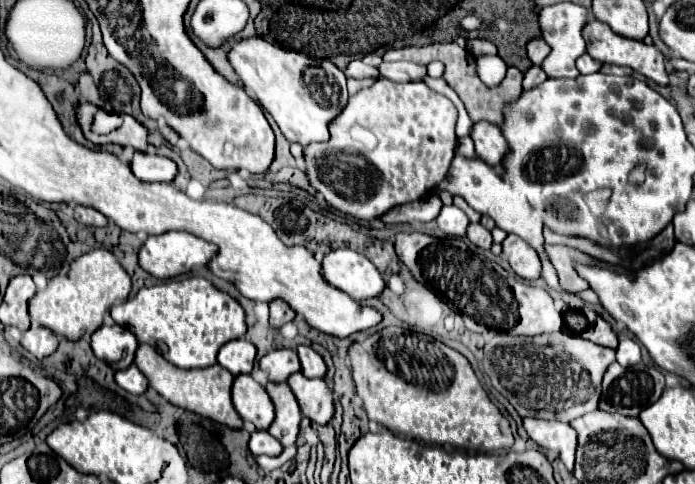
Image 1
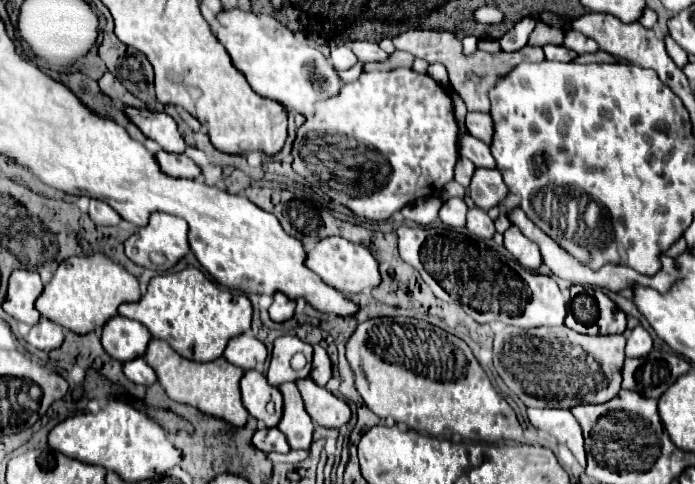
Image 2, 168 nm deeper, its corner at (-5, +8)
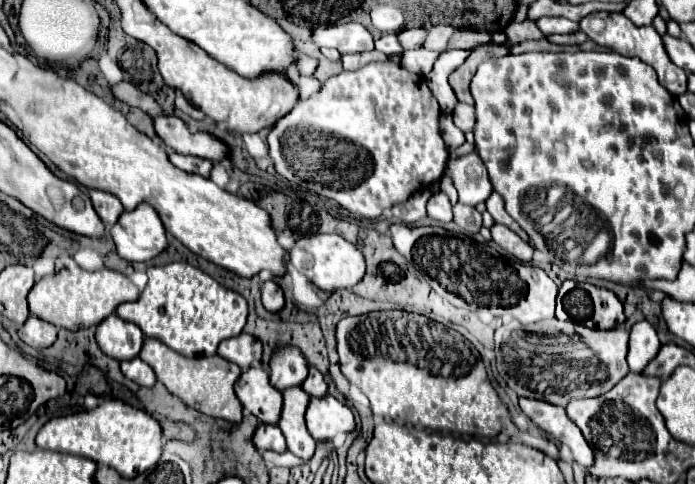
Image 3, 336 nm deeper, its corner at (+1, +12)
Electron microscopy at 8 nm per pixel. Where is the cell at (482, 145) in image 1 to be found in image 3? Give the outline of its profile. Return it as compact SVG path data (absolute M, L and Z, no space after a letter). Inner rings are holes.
M456 104L452 116L454 116L454 124L456 124L462 132L472 132L472 130L474 130L474 122L476 122L474 106L468 106L468 104Z

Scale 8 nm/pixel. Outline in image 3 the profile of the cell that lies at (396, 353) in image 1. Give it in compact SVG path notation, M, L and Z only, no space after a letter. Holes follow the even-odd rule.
M384 310L350 316L344 318L336 328L336 350L340 356L340 372L368 396L370 408L376 416L402 420L410 426L420 424L422 428L484 438L510 438L518 432L510 420L508 408L502 404L488 380L486 366L478 350L460 332L432 318L404 310Z

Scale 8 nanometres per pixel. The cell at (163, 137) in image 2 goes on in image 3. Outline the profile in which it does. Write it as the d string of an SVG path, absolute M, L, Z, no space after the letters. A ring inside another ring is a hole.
M176 116L154 118L154 128L156 134L166 142L166 146L174 148L180 154L198 156L212 162L220 162L230 156L228 144L208 132L190 132L188 126Z

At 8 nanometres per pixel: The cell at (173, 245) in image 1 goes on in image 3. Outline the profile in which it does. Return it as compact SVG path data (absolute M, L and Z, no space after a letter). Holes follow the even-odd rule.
M138 204L132 212L122 212L112 226L110 236L122 258L130 262L146 262L166 248L166 230L158 212L148 204Z

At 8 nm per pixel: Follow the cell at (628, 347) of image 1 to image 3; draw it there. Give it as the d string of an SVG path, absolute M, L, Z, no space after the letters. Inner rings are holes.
M638 322L630 330L630 350L628 350L628 364L630 372L640 374L642 368L658 354L660 350L660 340L656 330L646 322Z

